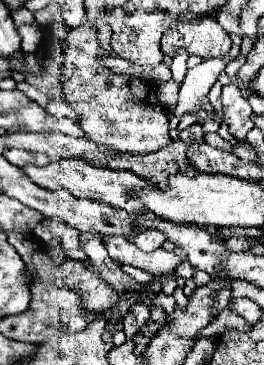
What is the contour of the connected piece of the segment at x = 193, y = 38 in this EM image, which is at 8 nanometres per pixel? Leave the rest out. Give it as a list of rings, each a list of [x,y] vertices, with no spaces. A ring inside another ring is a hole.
[[[213,16],[195,20],[195,24],[179,22],[161,40],[161,50],[171,58],[177,54],[177,50],[185,50],[187,54],[201,58],[223,58],[229,54],[229,48],[231,38]]]

